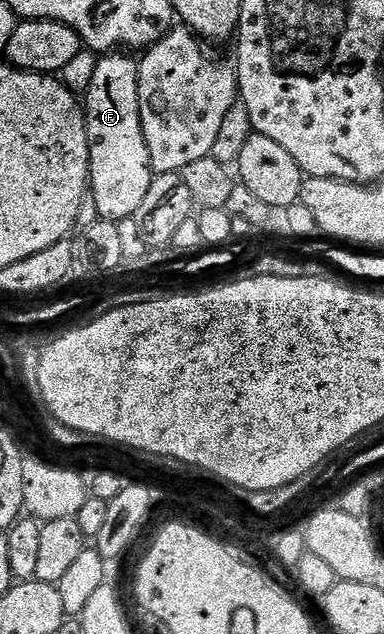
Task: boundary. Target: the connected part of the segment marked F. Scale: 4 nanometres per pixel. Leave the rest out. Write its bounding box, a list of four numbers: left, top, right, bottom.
[84,52,154,223]

